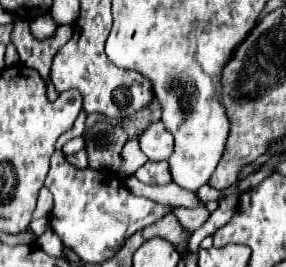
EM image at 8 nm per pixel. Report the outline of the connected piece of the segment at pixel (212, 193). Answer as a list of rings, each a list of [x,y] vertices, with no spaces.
[[[208,183],[200,187],[196,193],[203,204],[209,201],[218,201],[220,198],[220,191],[212,188]]]

